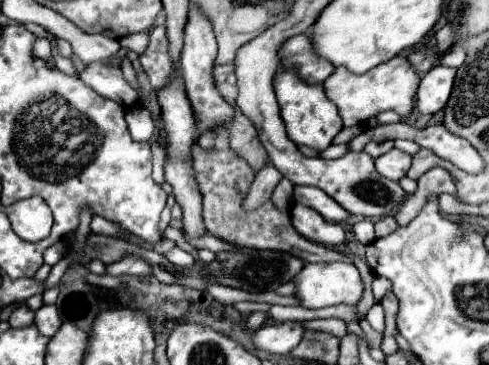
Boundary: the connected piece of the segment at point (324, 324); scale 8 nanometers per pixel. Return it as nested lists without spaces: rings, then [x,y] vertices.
[[[338,318],[315,319],[310,321],[304,321],[302,322],[302,325],[305,330],[329,332],[340,339],[348,334],[345,322]]]

